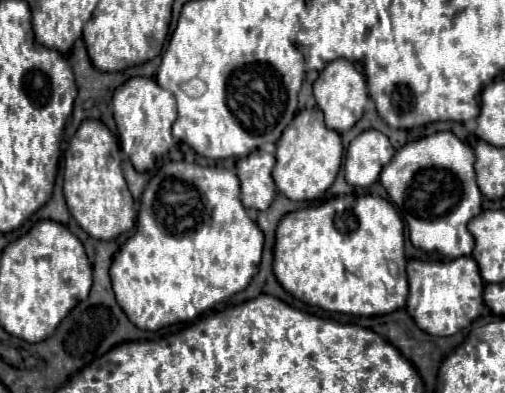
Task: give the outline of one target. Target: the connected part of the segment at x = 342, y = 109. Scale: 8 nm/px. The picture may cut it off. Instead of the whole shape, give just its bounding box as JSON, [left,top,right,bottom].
[314,60,368,132]

